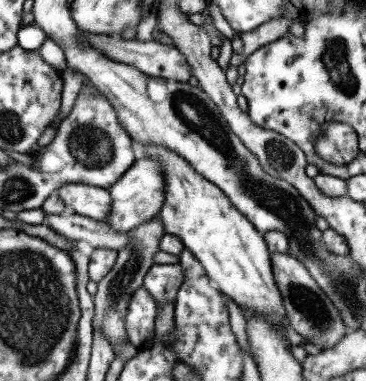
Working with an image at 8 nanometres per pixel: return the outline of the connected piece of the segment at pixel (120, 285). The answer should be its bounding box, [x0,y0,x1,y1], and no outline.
[92,214,165,357]

